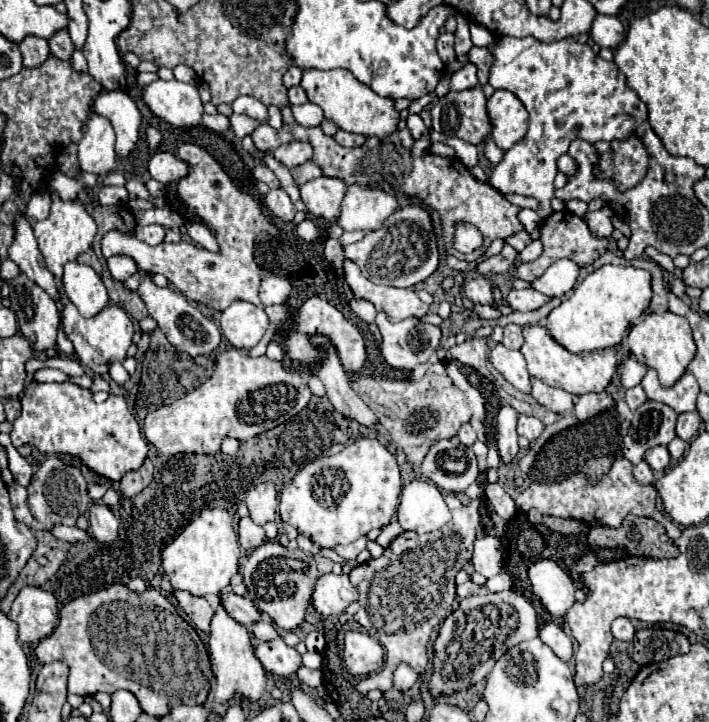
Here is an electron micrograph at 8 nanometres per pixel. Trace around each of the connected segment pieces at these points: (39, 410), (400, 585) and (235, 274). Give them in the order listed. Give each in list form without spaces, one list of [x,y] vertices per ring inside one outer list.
[[[32,382],[24,390],[20,402],[22,402],[22,414],[18,420],[12,422],[14,428],[10,432],[10,440],[16,448],[20,448],[22,444],[30,444],[44,454],[78,456],[90,470],[94,470],[100,476],[106,476],[112,482],[120,482],[128,470],[140,468],[140,464],[144,462],[144,458],[148,454],[148,442],[142,438],[140,426],[122,396],[110,394],[102,404],[96,404],[92,400],[90,390],[84,390],[72,382],[60,382],[60,384],[58,382],[54,382],[54,384]]]
[[[454,494],[446,496],[446,504],[452,512],[452,520],[430,534],[416,534],[416,532],[404,532],[400,534],[386,550],[380,558],[376,560],[368,560],[364,564],[358,564],[356,568],[352,568],[348,572],[348,578],[352,582],[352,586],[358,590],[360,598],[360,610],[354,614],[354,620],[366,628],[366,632],[376,638],[384,650],[386,650],[386,662],[382,666],[380,672],[376,672],[376,676],[370,678],[362,678],[356,684],[356,690],[360,694],[368,694],[370,690],[378,688],[382,692],[392,688],[392,672],[400,662],[406,662],[408,666],[412,666],[416,672],[424,674],[428,670],[430,664],[430,654],[428,654],[428,642],[432,638],[432,630],[438,628],[438,624],[452,612],[452,602],[454,602],[454,576],[456,572],[472,558],[472,544],[476,538],[476,528],[480,526],[480,516],[478,516],[478,508],[482,504],[482,500],[472,500],[470,504],[462,504],[462,500]]]
[[[182,144],[178,148],[180,160],[190,166],[188,176],[178,182],[178,194],[188,204],[188,208],[202,218],[202,222],[216,232],[216,242],[220,246],[218,252],[210,252],[190,242],[180,244],[144,244],[134,236],[120,234],[116,230],[104,234],[102,238],[102,254],[110,258],[114,254],[128,254],[136,260],[140,270],[152,274],[164,274],[168,282],[182,292],[188,300],[204,304],[212,310],[226,310],[234,300],[246,300],[260,306],[258,288],[260,288],[260,268],[254,260],[254,252],[258,242],[270,242],[278,238],[278,228],[262,214],[260,202],[254,200],[248,192],[238,188],[232,178],[224,172],[224,168],[200,146]]]

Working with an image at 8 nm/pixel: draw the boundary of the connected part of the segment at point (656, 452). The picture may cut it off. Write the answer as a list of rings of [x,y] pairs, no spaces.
[[[656,446],[656,448],[650,448],[644,456],[644,460],[650,464],[650,468],[654,472],[664,472],[668,466],[670,466],[670,454],[668,454],[668,448],[666,446]]]

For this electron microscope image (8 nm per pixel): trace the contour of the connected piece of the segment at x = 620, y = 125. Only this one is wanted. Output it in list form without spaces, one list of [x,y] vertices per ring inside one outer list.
[[[504,36],[494,46],[494,66],[490,70],[490,84],[498,90],[510,90],[516,94],[530,114],[530,126],[526,136],[516,142],[510,150],[504,152],[502,162],[494,168],[490,176],[490,184],[502,194],[522,194],[540,200],[540,218],[548,218],[552,214],[550,198],[554,196],[554,176],[558,172],[556,160],[558,156],[568,152],[568,144],[576,138],[582,138],[592,144],[592,140],[614,140],[620,136],[628,136],[628,132],[636,132],[638,124],[648,116],[646,104],[626,86],[624,76],[618,72],[614,62],[602,60],[588,44],[576,44],[572,38],[564,38],[552,44],[538,42],[536,38],[510,38]]]

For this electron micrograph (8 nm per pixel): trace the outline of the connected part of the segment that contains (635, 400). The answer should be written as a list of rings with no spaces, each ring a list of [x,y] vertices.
[[[634,386],[634,388],[626,390],[626,404],[630,406],[630,410],[636,410],[636,408],[642,406],[646,400],[648,400],[648,396],[646,396],[646,392],[644,392],[642,386]]]

